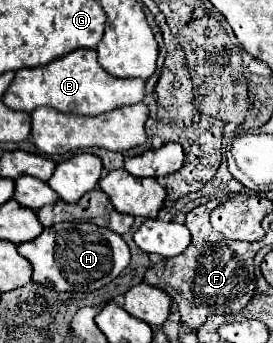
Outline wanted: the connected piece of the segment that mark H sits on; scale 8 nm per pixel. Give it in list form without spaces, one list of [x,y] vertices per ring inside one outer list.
[[[61,222],[45,228],[35,240],[17,246],[33,266],[33,282],[57,292],[93,292],[115,280],[129,264],[129,246],[125,240],[89,222]]]

